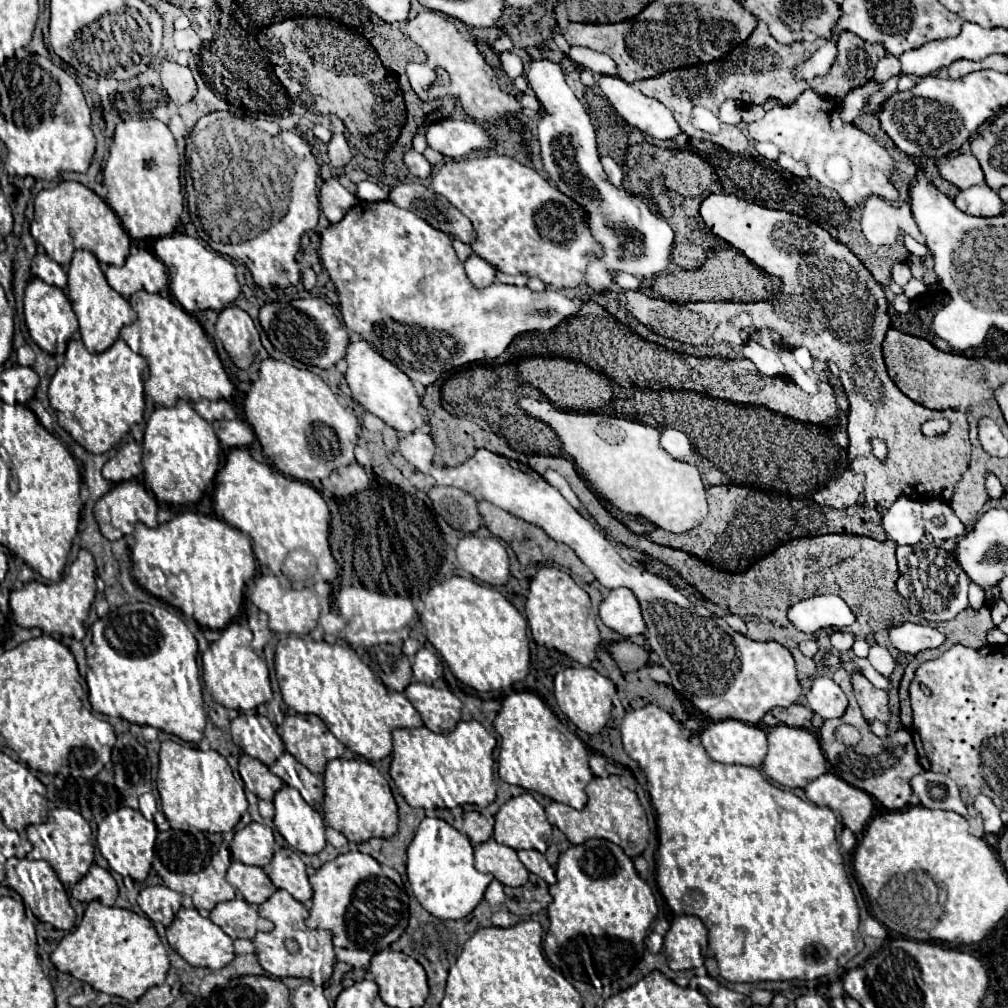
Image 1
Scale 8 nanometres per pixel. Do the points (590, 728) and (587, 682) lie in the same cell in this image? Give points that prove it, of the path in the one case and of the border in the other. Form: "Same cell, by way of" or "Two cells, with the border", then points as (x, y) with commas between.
Same cell, by way of (577, 685)

